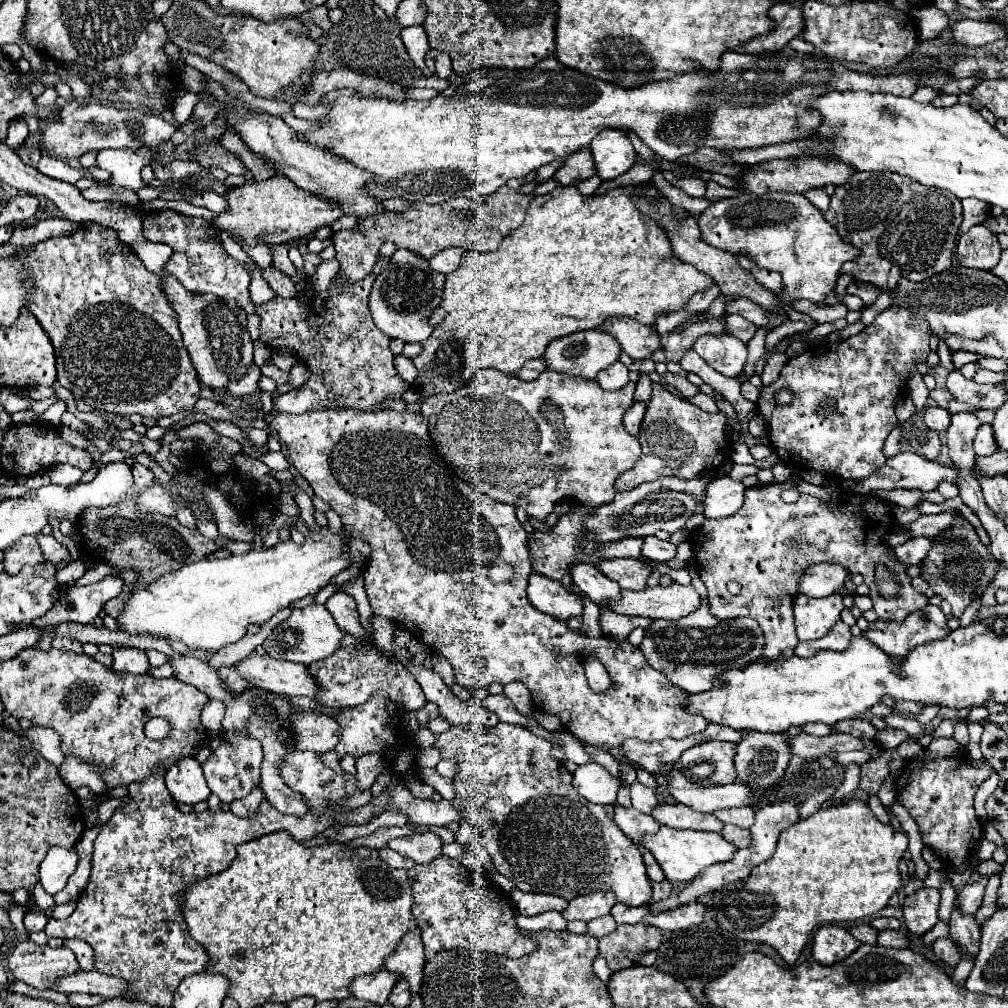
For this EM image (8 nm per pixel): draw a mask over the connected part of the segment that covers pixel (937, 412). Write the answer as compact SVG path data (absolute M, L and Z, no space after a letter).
M928 408L924 412L924 422L930 430L944 432L950 426L950 412L944 408Z

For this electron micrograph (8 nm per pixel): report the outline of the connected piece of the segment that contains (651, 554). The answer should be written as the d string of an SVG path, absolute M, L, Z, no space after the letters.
M648 536L648 538L644 538L642 554L644 554L646 558L652 558L652 560L668 562L670 558L674 558L674 554L676 554L676 546L674 546L672 542L660 540L660 538L656 538L656 536Z

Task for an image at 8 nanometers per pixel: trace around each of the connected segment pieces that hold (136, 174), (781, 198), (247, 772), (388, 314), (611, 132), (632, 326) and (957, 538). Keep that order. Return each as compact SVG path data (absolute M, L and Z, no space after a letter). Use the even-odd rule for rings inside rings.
M100 150L98 168L104 168L112 174L110 182L128 190L138 190L144 186L140 170L152 162L152 150Z
M740 194L736 198L726 198L710 204L700 216L700 238L716 248L724 248L732 254L748 256L758 268L774 270L782 276L782 294L778 296L778 304L784 308L788 302L804 298L812 302L820 302L826 296L834 294L836 278L840 266L850 258L858 258L860 252L846 242L840 242L836 228L832 228L820 210L816 210L802 194L764 194L764 198L752 198L750 194Z
M228 730L222 736L222 744L208 756L202 764L206 782L210 790L226 804L236 798L244 798L252 788L260 784L260 764L262 764L262 746L256 738L244 734L244 730Z
M398 248L390 256L390 264L376 276L372 292L370 292L370 312L374 324L390 338L398 338L402 342L424 342L432 334L432 326L428 324L434 308L442 302L442 288L446 276L430 270L428 260L412 254L406 248Z
M618 128L602 130L592 140L590 148L592 148L598 176L602 180L612 180L624 174L636 162L636 152L628 134Z
M610 318L602 330L612 334L632 360L646 360L662 346L654 326L644 326L632 318Z
M958 510L956 514L958 516L952 522L952 526L948 530L942 530L934 538L930 552L926 554L924 562L920 562L920 568L922 568L920 576L928 582L928 586L934 590L936 596L950 602L952 616L960 618L966 606L974 598L978 598L984 592L984 588L992 582L994 574L998 572L998 562L992 556L992 552L980 542L974 526L970 526L970 522L966 522Z

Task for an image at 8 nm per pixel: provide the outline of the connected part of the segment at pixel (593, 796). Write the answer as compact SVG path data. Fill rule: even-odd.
M586 764L578 766L578 770L574 772L572 786L580 796L594 804L616 804L620 782L600 764Z

